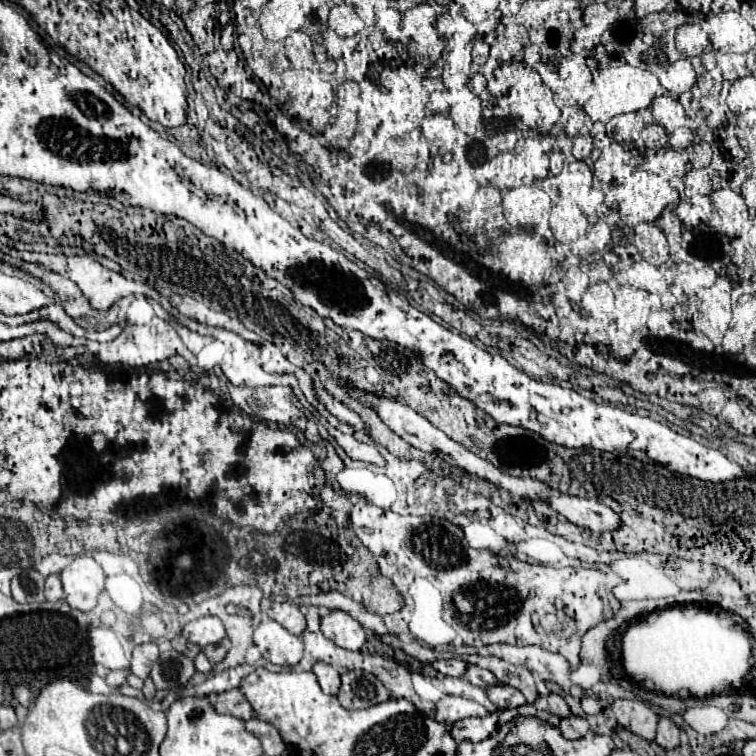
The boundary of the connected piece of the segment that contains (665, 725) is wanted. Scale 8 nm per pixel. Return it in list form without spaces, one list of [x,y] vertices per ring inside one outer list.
[[[661,718],[659,720],[659,728],[657,728],[655,742],[659,746],[663,746],[665,750],[677,748],[679,746],[679,728],[675,726],[675,722],[671,722],[669,718]]]

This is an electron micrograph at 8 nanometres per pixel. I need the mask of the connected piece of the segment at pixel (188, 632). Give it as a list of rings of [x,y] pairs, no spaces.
[[[203,616],[199,620],[189,622],[183,628],[183,636],[199,646],[207,646],[207,644],[217,644],[225,638],[225,628],[221,624],[219,618],[215,616]]]

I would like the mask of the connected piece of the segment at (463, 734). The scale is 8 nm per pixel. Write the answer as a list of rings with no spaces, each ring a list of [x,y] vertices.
[[[499,712],[487,714],[485,718],[463,718],[451,726],[455,742],[471,740],[471,742],[481,742],[485,740],[497,726]]]

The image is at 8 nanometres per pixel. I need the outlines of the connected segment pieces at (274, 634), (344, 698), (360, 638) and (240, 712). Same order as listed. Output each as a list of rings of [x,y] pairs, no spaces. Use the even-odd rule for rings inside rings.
[[[263,618],[253,640],[263,658],[277,666],[295,666],[303,656],[303,640],[271,618]]]
[[[351,670],[341,676],[341,690],[337,694],[339,702],[347,710],[371,708],[379,702],[387,702],[391,698],[389,690],[373,676],[363,670]]]
[[[333,610],[329,612],[329,616],[321,618],[321,630],[325,638],[333,640],[337,646],[347,650],[361,650],[367,642],[365,628],[341,610]]]
[[[237,688],[219,694],[215,698],[213,706],[215,706],[215,710],[219,710],[219,714],[231,714],[231,716],[237,716],[237,718],[243,718],[243,720],[255,718],[251,704],[247,702],[247,698]]]

